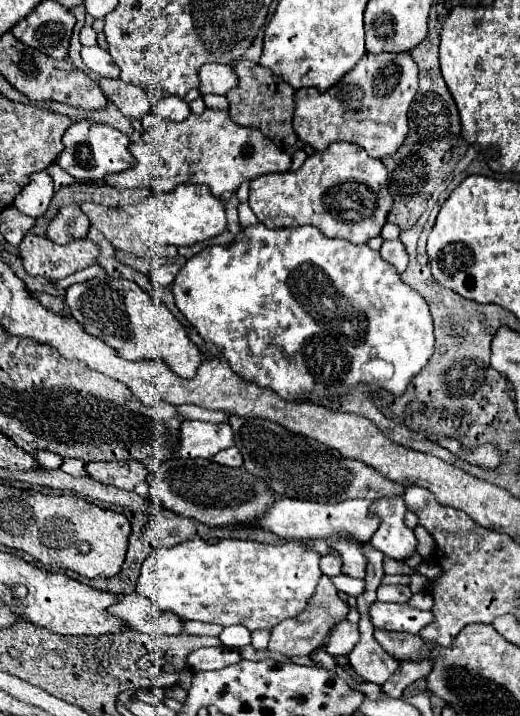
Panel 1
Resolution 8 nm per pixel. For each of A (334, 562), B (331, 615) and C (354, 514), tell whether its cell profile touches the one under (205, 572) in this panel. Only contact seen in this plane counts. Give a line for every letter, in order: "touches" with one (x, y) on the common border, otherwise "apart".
A: touches (320, 565)
B: touches (305, 606)
C: touches (297, 540)

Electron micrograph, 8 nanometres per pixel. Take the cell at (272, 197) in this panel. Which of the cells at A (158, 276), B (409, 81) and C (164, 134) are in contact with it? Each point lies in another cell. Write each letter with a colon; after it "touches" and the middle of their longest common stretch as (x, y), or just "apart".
A: apart
B: touches (354, 144)
C: touches (268, 173)

